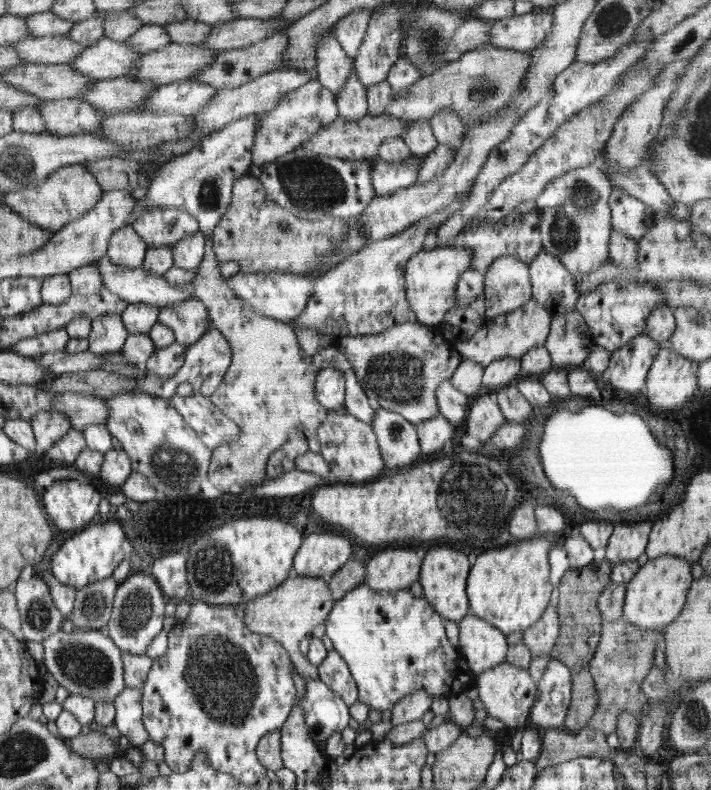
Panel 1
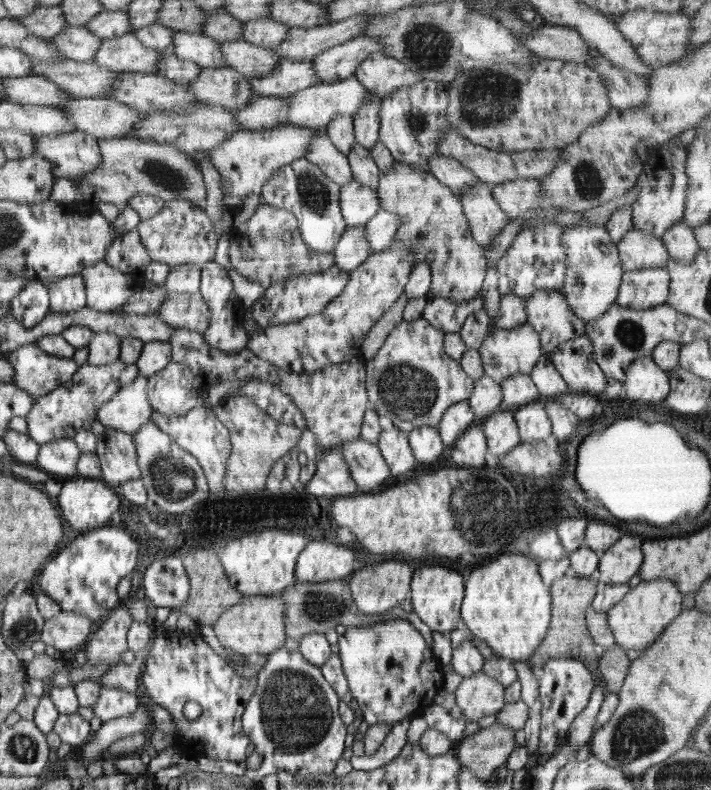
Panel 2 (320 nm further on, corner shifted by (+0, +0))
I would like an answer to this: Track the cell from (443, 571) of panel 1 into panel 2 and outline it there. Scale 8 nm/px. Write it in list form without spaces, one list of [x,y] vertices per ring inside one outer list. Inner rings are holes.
[[[438,566],[415,568],[411,580],[410,600],[414,612],[432,631],[449,634],[456,628],[461,618],[461,605],[464,598],[465,580],[458,571]]]

